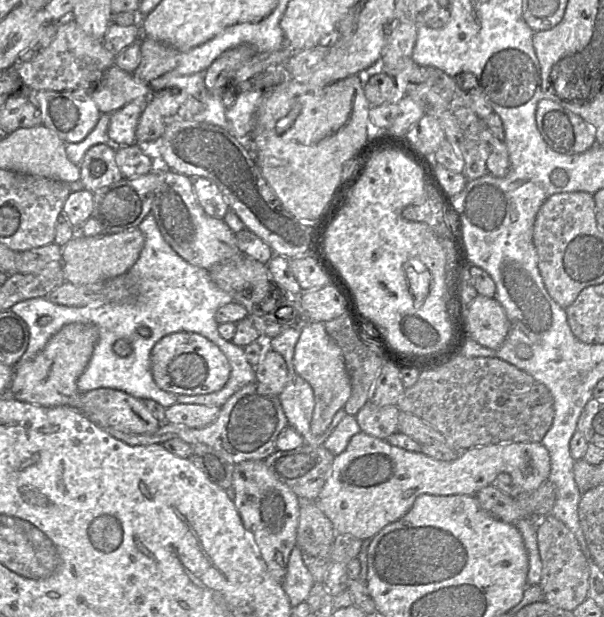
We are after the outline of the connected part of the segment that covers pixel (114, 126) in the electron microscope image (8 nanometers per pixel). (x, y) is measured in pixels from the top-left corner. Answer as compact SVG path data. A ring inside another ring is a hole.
M137 99L110 114L108 136L115 147L137 143L136 127L149 99Z

